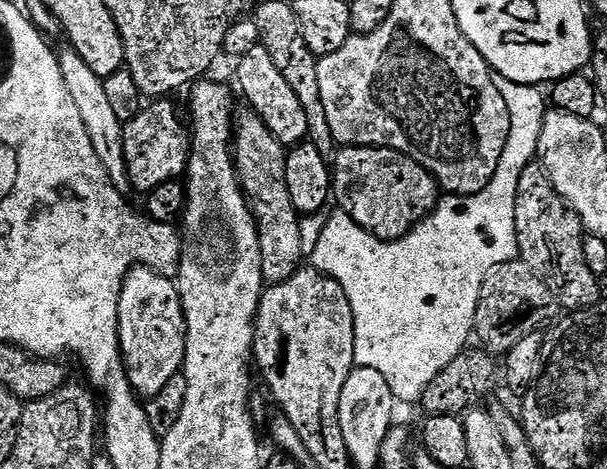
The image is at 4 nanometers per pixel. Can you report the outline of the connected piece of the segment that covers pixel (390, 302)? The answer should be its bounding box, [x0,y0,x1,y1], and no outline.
[310,75,546,401]

